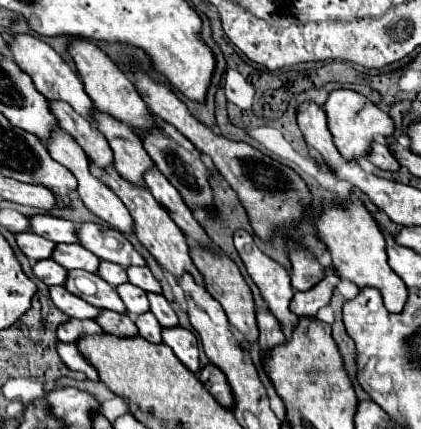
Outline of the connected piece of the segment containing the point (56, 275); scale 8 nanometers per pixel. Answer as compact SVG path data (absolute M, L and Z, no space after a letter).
M39 260L33 266L33 274L47 286L63 286L67 280L67 270L55 260Z

